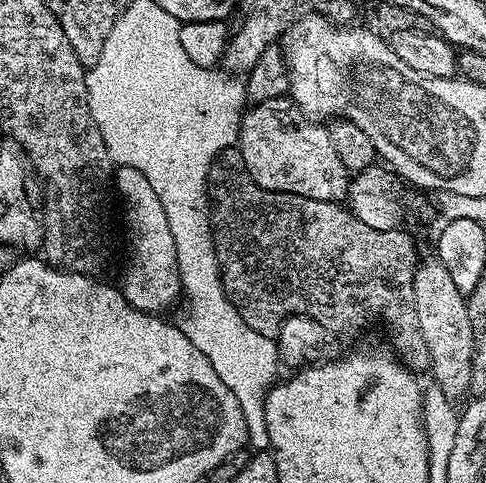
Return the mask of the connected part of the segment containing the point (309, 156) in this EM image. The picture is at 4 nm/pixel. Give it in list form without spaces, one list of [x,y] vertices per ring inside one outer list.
[[[290,97],[252,103],[243,112],[240,121],[238,149],[242,153],[244,170],[255,183],[262,185],[262,189],[287,189],[296,195],[321,199],[327,203],[343,200],[348,194],[350,172],[339,160],[338,153],[331,144],[329,128],[309,119],[304,110]]]

